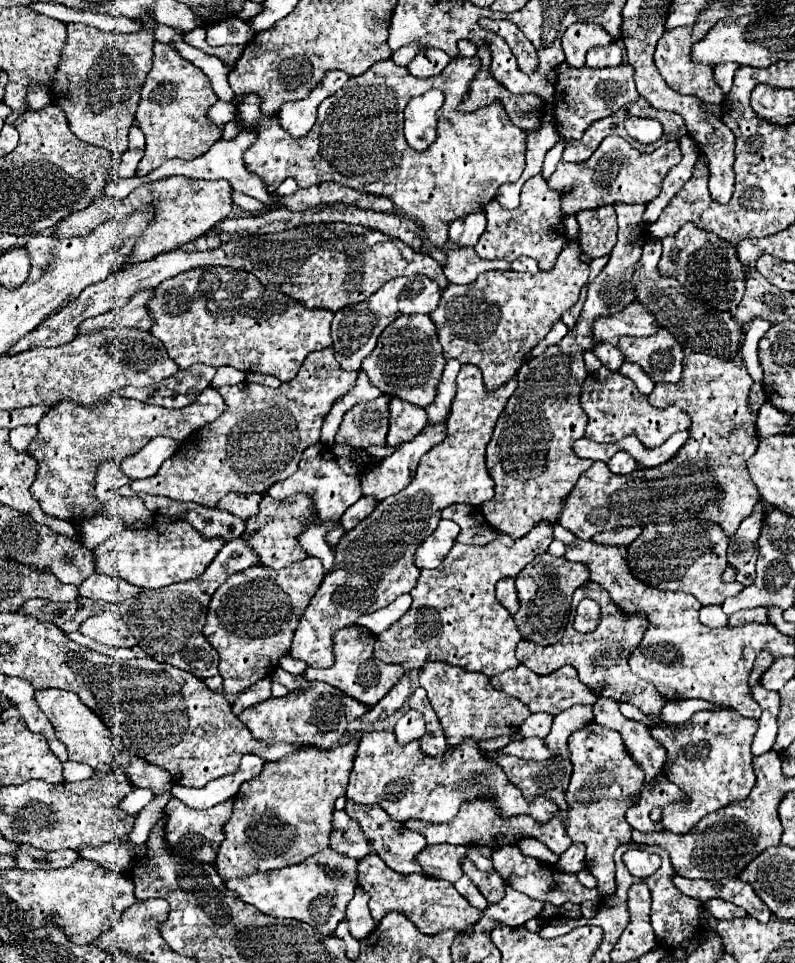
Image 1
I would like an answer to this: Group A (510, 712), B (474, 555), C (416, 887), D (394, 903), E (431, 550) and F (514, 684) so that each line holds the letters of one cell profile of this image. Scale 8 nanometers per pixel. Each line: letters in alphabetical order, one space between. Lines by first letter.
A
B
C D
E
F

